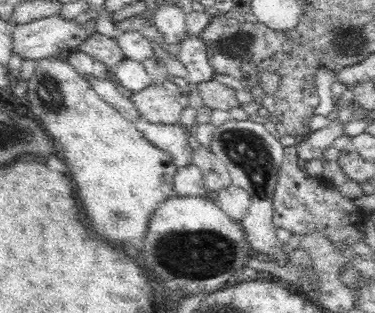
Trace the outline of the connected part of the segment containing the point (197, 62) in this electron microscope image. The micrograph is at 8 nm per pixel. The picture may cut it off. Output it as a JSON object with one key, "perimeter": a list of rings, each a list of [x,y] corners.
{"perimeter":[[[188,32],[181,40],[177,59],[188,71],[186,79],[190,83],[208,82],[215,74],[208,60],[206,43],[200,37],[194,37]]]}

